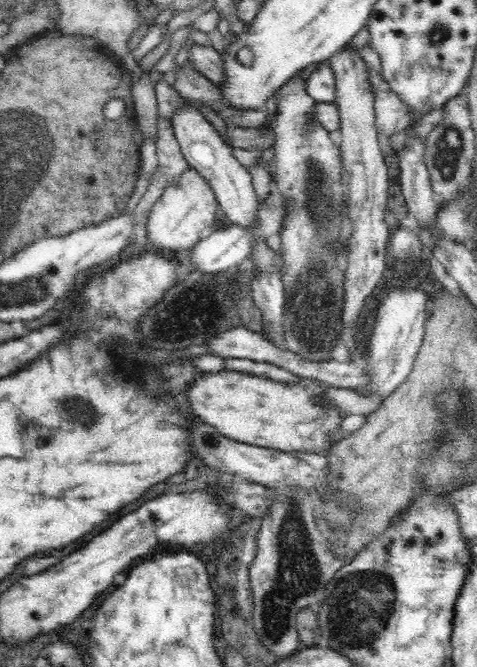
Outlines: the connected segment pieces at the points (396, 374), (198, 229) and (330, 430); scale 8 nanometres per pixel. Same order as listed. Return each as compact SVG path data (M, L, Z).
M392 288L390 292L386 292L386 298L382 300L382 304L380 304L380 308L378 308L378 316L376 316L376 313L371 313L375 309L375 296L368 296L367 298L367 305L364 305L362 307L362 313L359 314L358 319L356 320L356 326L354 326L354 338L356 338L356 346L361 354L364 356L363 362L366 365L366 372L368 372L368 375L370 375L370 381L371 384L367 385L366 387L363 387L362 389L350 389L355 390L357 394L362 395L372 395L377 394L378 399L380 399L380 402L382 402L387 396L392 395L392 392L396 391L396 388L402 384L402 382L405 382L406 377L410 374L411 369L413 368L414 364L414 358L418 354L419 348L421 347L421 344L423 342L423 336L425 334L425 325L428 320L429 316L429 304L428 298L426 298L426 293L420 289L414 289L414 290L407 290L404 288Z
M189 167L178 178L174 178L162 196L152 206L147 220L146 237L161 254L175 255L179 250L192 250L198 241L212 230L219 204L207 180Z
M243 371L206 372L198 376L189 387L187 394L191 412L208 425L215 426L218 432L226 438L261 446L274 448L282 452L322 453L328 455L330 448L335 444L334 436L340 432L342 415L324 397L327 385L310 377L299 377L298 382L275 382L262 376L244 373Z

